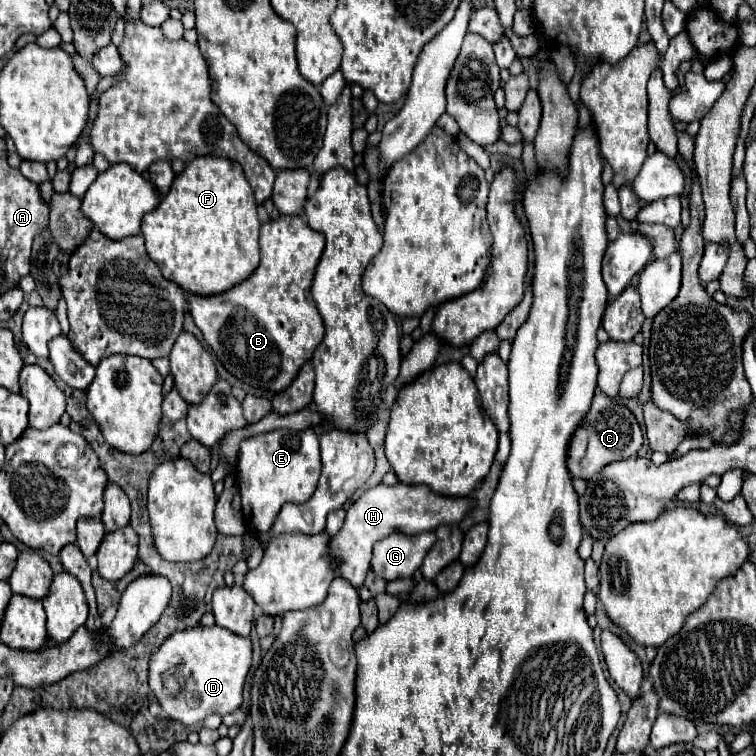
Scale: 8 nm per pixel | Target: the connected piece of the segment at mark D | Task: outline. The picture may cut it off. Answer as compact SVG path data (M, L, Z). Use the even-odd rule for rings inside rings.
M196 626L172 634L150 658L150 688L162 710L182 724L200 724L210 714L232 714L242 704L246 676L252 666L252 644L248 636L238 636L220 626ZM176 668L186 670L186 686L180 694L164 694L164 678Z

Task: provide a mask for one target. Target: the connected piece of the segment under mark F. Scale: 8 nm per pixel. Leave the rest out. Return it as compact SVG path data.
M220 156L194 158L182 174L176 176L170 192L160 200L158 208L142 218L142 236L146 238L148 256L160 266L162 276L176 282L188 294L208 296L222 294L236 284L244 282L260 262L258 248L260 220L256 212L256 200L240 164Z

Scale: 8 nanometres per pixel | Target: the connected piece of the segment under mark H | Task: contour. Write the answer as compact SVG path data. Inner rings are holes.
M402 482L394 486L378 484L366 490L350 506L342 530L332 538L330 552L334 558L340 560L338 574L344 580L348 580L354 588L360 588L370 570L374 542L392 532L414 536L420 532L434 532L442 524L456 524L456 522L460 524L474 506L476 506L474 496L444 496L428 490L426 486L408 486Z

